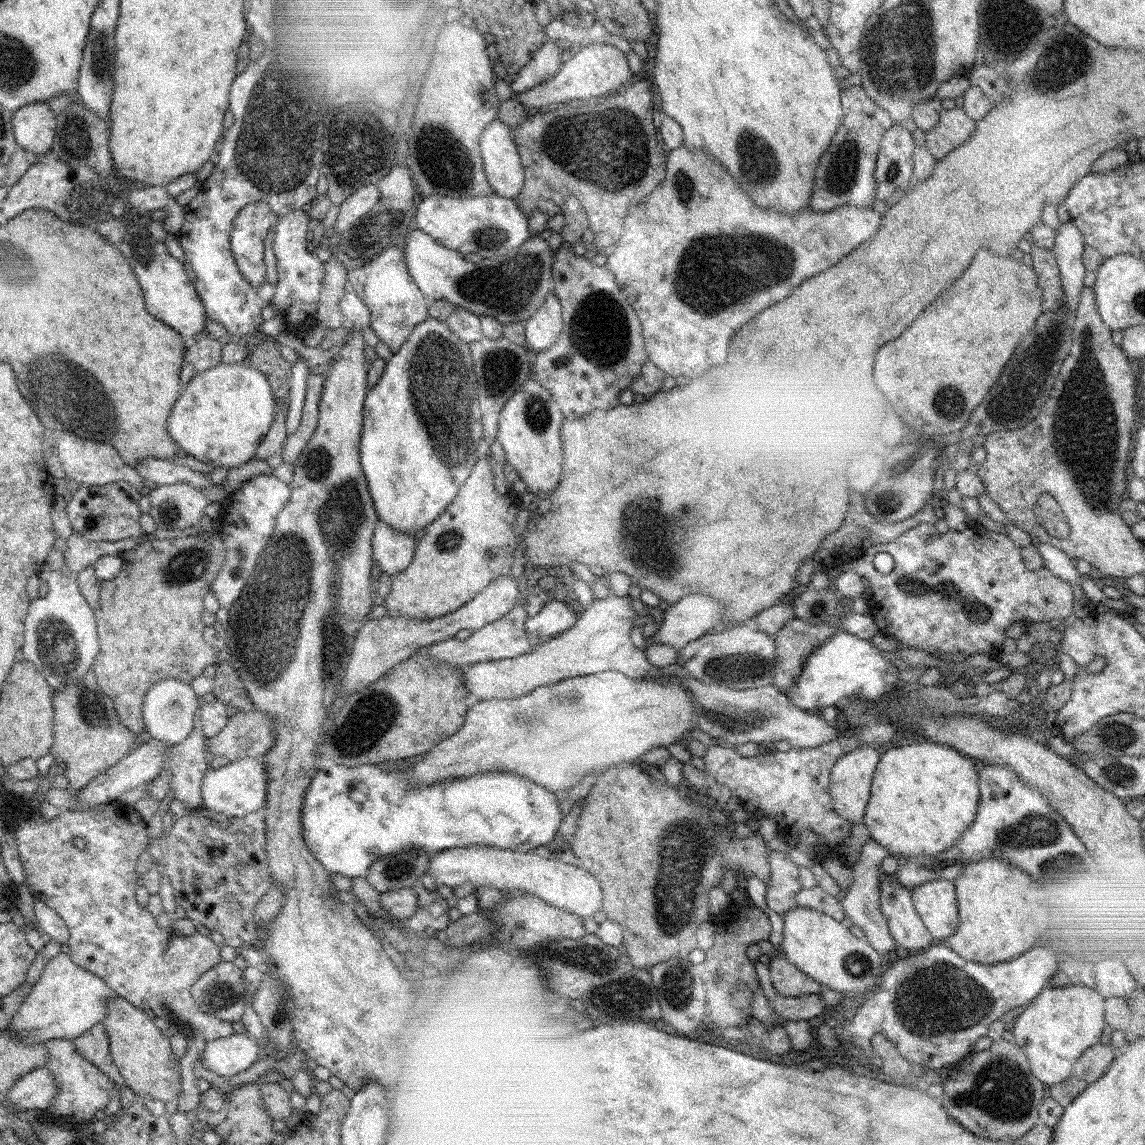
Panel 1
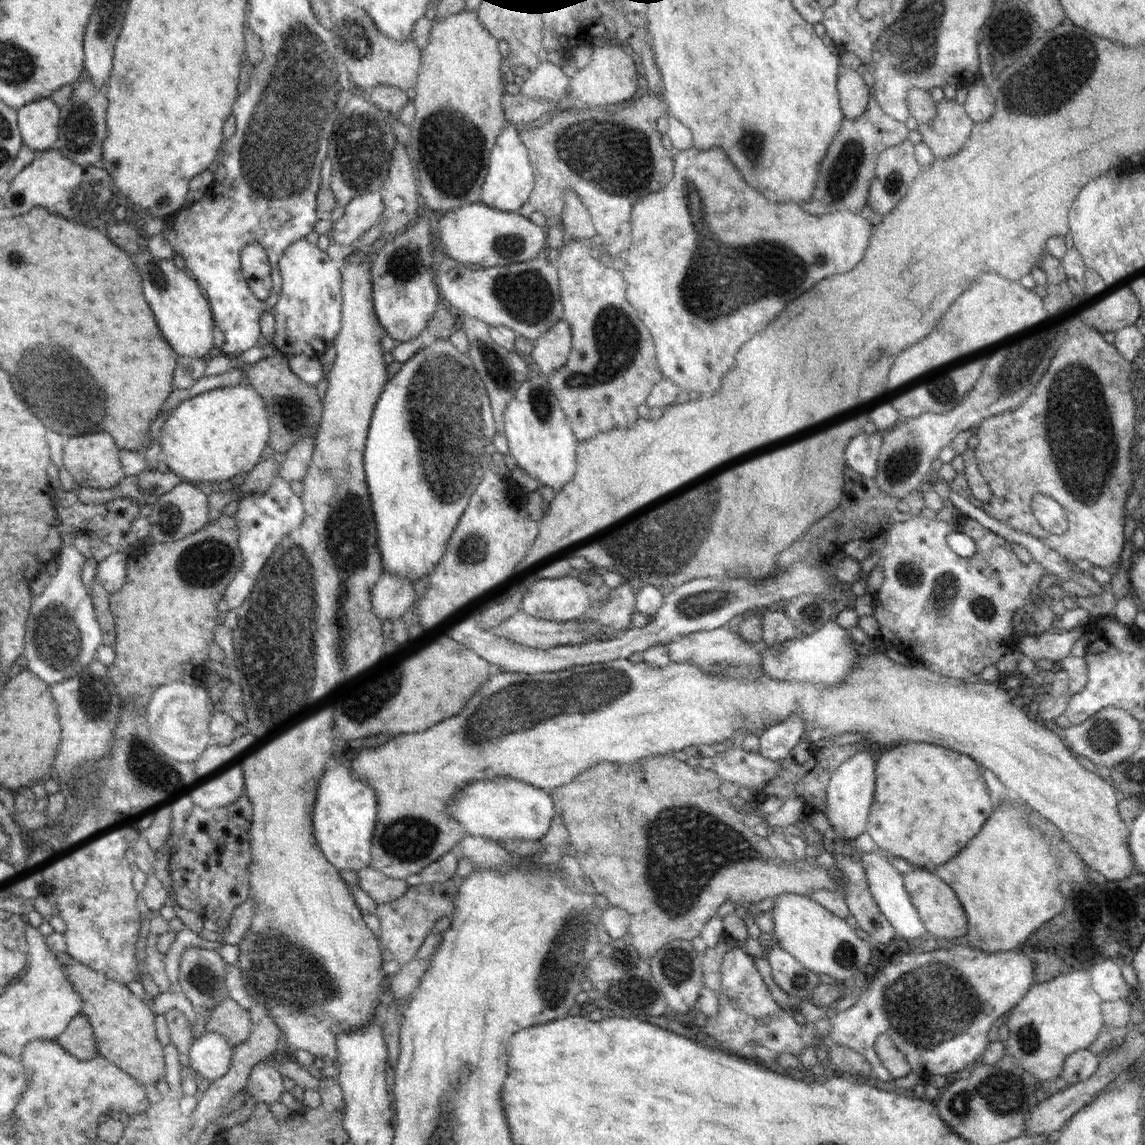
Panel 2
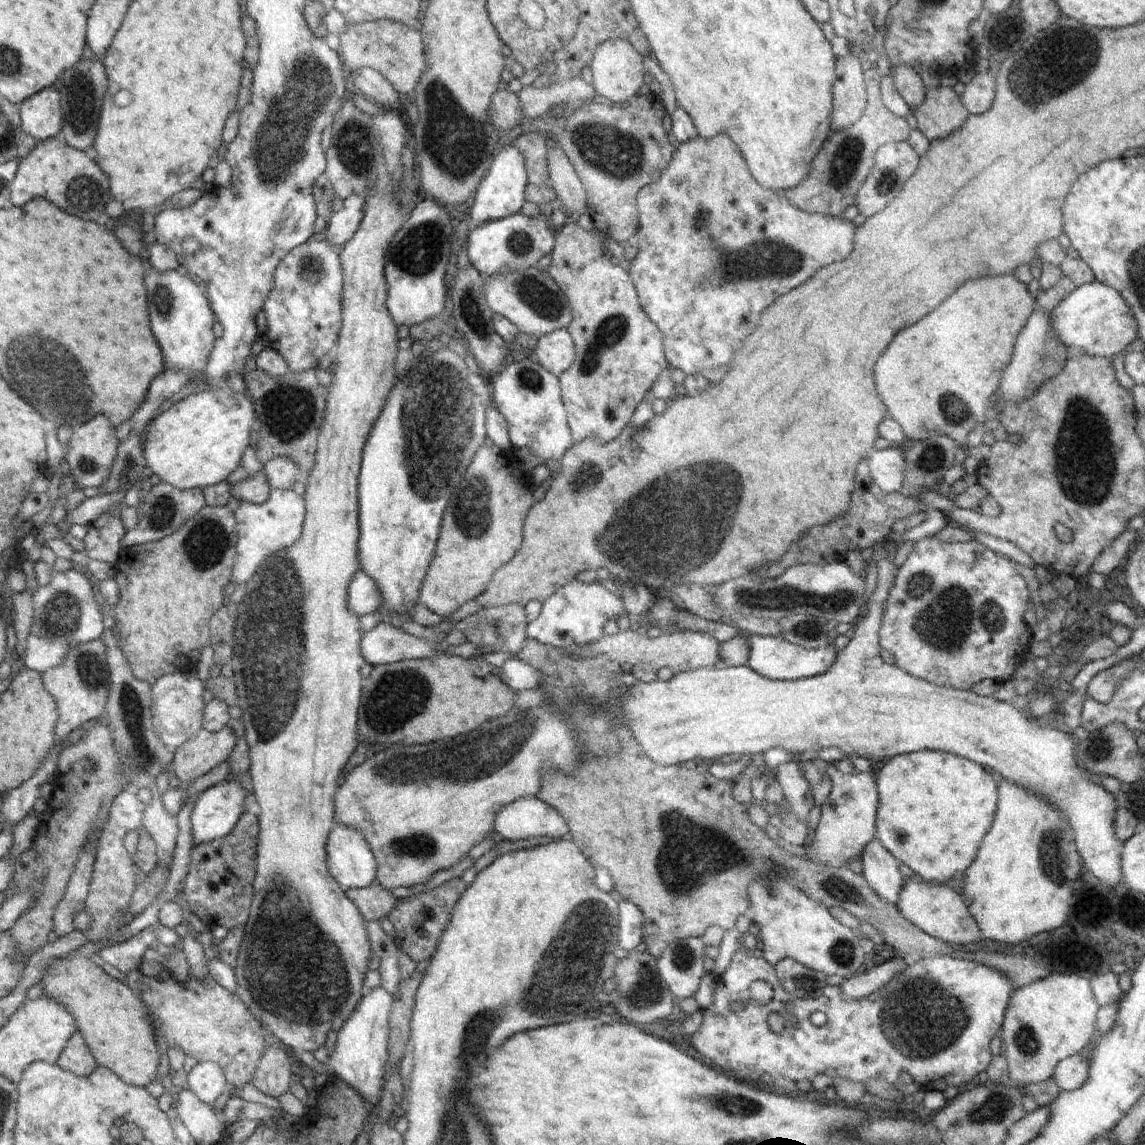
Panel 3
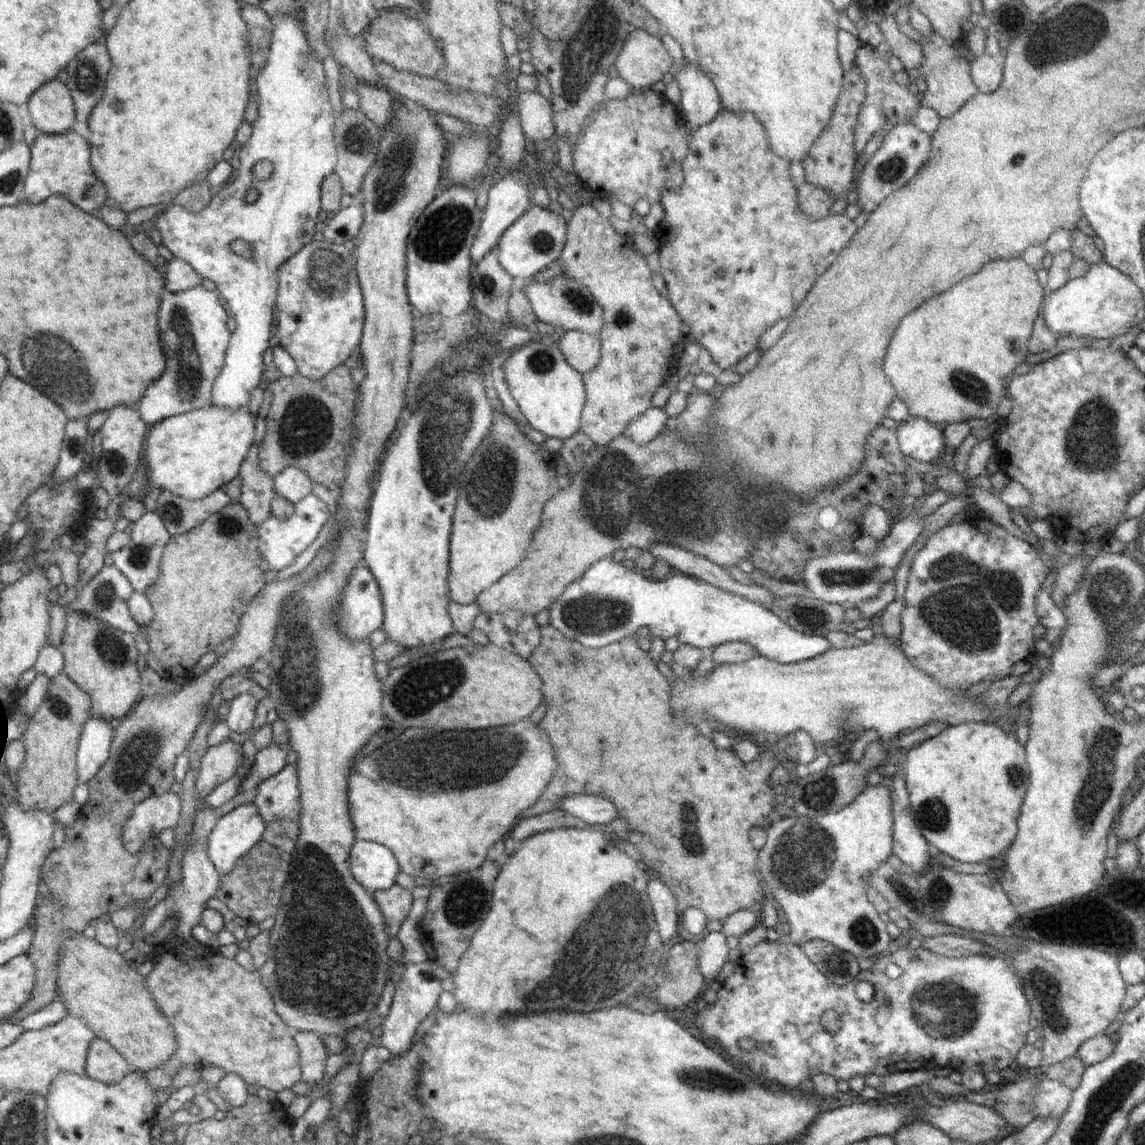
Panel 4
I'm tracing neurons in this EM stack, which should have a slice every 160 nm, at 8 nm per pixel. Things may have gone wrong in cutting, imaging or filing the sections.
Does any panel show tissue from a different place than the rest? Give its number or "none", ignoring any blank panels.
none

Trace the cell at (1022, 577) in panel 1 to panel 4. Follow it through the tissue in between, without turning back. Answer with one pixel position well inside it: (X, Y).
(969, 616)

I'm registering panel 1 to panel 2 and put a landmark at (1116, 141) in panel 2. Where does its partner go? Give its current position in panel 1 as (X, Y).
(1112, 133)

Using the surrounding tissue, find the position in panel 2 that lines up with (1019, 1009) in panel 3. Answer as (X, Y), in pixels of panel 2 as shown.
(1018, 1007)

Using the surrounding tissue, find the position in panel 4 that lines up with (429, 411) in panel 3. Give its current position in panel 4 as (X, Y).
(445, 404)

